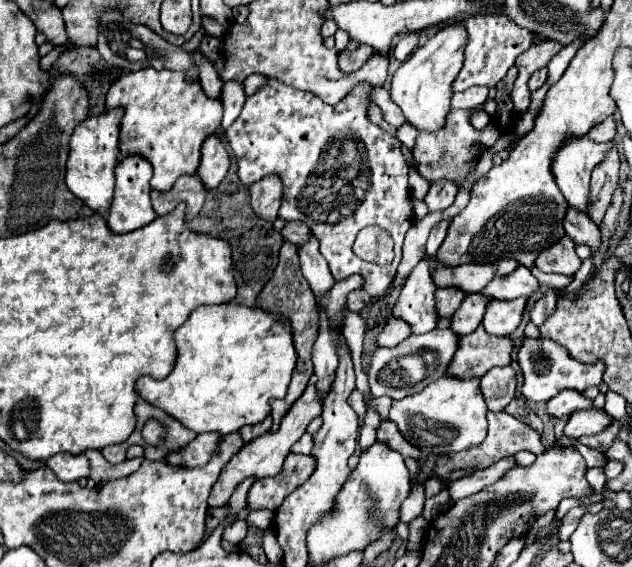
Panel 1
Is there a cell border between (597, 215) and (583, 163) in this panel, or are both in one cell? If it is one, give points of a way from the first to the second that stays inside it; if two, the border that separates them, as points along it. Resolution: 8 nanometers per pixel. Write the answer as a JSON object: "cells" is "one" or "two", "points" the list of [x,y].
{"cells":"two","points":[[591,217],[591,207],[594,206],[593,197],[591,197],[591,173],[594,166],[601,162],[604,154],[613,144]]}

